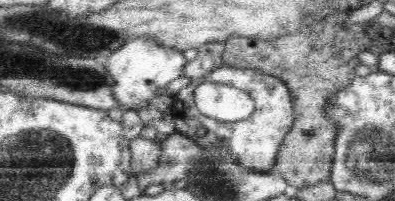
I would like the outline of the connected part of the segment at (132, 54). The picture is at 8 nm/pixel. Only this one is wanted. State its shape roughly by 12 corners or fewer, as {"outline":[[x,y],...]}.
{"outline":[[135,37],[102,62],[111,90],[136,111],[189,63]]}

